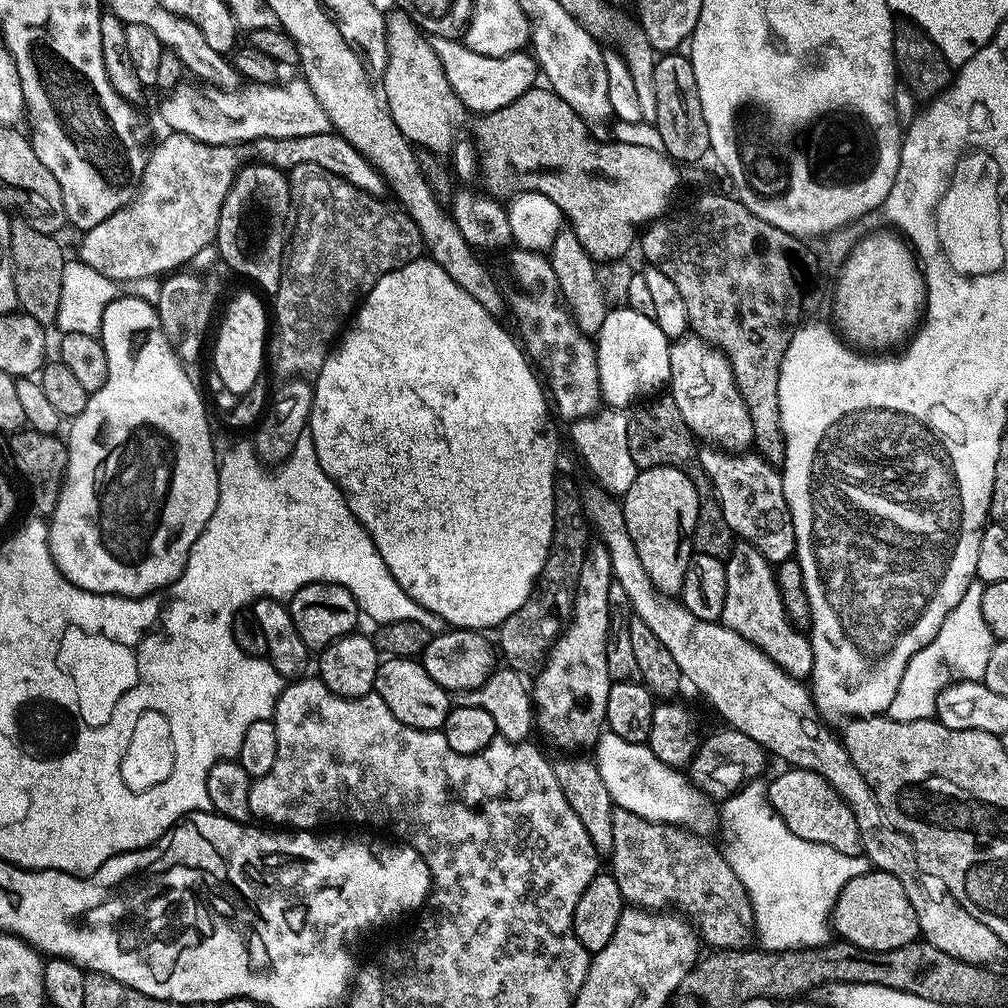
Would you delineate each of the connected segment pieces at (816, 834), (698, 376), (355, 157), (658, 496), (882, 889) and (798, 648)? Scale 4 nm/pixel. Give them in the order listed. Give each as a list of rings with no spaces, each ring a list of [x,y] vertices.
[[[789,767],[766,791],[772,806],[784,819],[786,826],[798,838],[806,838],[810,842],[829,844],[841,848],[844,852],[859,853],[862,848],[860,826],[852,813],[847,800],[828,783],[824,776],[805,768]]]
[[[699,335],[679,340],[682,341],[675,341],[670,347],[668,388],[674,402],[678,402],[678,410],[682,410],[682,418],[686,418],[686,426],[693,437],[704,439],[705,445],[733,454],[747,453],[753,447],[751,416],[735,384],[728,359]]]
[[[335,131],[323,132],[322,134],[309,134],[305,137],[296,138],[256,138],[251,145],[255,154],[253,156],[259,163],[272,165],[283,172],[291,171],[296,165],[313,164],[330,170],[332,174],[338,174],[343,180],[365,190],[380,190],[385,187],[384,178],[380,171],[364,157],[346,138],[337,136]]]
[[[658,466],[657,468],[641,468],[631,483],[630,488],[622,495],[626,530],[630,530],[630,539],[634,542],[634,550],[638,550],[638,558],[642,558],[642,566],[646,566],[646,574],[650,574],[650,582],[664,595],[676,598],[683,593],[684,579],[690,558],[694,554],[692,531],[698,522],[700,499],[696,489],[696,481],[683,468]]]
[[[869,870],[860,876],[850,878],[846,886],[838,894],[836,904],[832,907],[831,925],[841,941],[848,941],[866,951],[895,950],[906,943],[913,943],[920,936],[918,914],[910,902],[904,889],[904,883],[894,874],[879,870]]]
[[[740,542],[733,547],[732,552],[726,557],[724,569],[726,570],[726,606],[722,606],[720,620],[727,628],[734,630],[734,634],[746,638],[746,642],[750,642],[758,650],[762,650],[762,654],[771,658],[785,674],[793,676],[795,680],[801,682],[807,681],[813,667],[811,642],[805,633],[799,632],[788,621],[788,615],[782,606],[782,594],[778,594],[773,565],[769,564],[768,559],[754,545]]]

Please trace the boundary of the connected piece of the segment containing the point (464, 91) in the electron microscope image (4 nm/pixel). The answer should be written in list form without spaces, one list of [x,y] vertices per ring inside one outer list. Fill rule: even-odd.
[[[441,36],[431,37],[432,48],[442,62],[447,81],[459,97],[465,109],[472,109],[476,114],[493,112],[502,106],[509,105],[514,98],[535,85],[539,65],[535,57],[527,51],[514,52],[502,58],[484,56],[474,52],[461,39],[448,39]]]

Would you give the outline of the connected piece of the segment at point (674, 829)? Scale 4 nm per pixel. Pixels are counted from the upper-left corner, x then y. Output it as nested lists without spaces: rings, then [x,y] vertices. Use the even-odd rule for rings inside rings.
[[[613,807],[614,846],[610,853],[612,877],[618,882],[618,890],[622,890],[625,901],[629,905],[646,910],[662,910],[666,904],[678,904],[689,912],[687,915],[698,929],[705,945],[716,950],[725,948],[747,949],[754,936],[752,923],[752,903],[750,902],[742,882],[738,882],[738,874],[728,865],[723,851],[716,848],[704,836],[696,832],[688,832],[687,827],[674,824],[659,824],[653,820],[642,818],[638,814],[630,814],[630,810]]]

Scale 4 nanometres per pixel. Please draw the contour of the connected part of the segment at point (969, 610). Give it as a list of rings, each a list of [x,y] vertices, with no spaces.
[[[973,582],[962,594],[962,602],[946,614],[942,622],[942,630],[934,634],[928,646],[923,646],[909,658],[906,672],[902,675],[898,692],[891,702],[887,716],[898,722],[918,722],[931,720],[936,716],[938,698],[948,689],[949,684],[961,684],[963,680],[983,681],[986,674],[986,662],[990,662],[990,654],[994,637],[990,626],[986,626],[986,618],[982,618],[982,594],[984,584]]]

